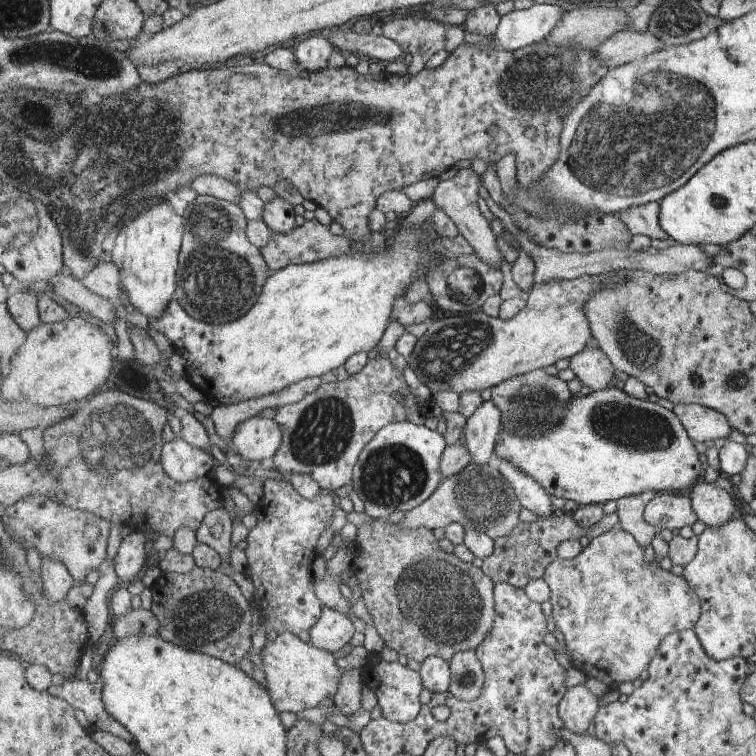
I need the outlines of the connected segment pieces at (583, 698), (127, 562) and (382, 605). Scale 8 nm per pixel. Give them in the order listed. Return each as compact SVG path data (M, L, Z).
M584 684L575 685L566 692L559 705L559 716L566 722L570 732L585 735L600 711L599 697L590 692Z
M135 529L121 541L114 564L116 575L121 582L120 586L125 586L140 576L139 572L143 570L147 558L145 552L147 540L146 532Z
M376 519L375 524L363 524L358 528L356 542L359 547L354 550L357 558L353 562L353 573L360 583L364 604L386 646L420 663L435 655L451 661L458 652L475 651L491 634L497 618L494 579L487 576L482 567L477 568L441 550L431 530L405 529L390 520Z

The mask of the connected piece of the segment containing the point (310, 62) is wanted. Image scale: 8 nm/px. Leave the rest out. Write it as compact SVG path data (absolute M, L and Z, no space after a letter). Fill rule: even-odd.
M313 34L299 43L296 47L295 56L299 68L311 72L327 70L327 60L333 52L334 46L321 34Z

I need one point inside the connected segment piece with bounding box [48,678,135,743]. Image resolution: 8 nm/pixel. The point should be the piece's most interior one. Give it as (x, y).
(83, 695)

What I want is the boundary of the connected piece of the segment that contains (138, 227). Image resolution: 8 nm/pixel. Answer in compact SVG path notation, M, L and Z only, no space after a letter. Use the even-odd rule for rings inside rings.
M169 201L151 203L150 207L121 227L111 252L112 260L121 270L128 300L149 320L163 316L175 297L179 258L186 237L186 220L173 210Z

